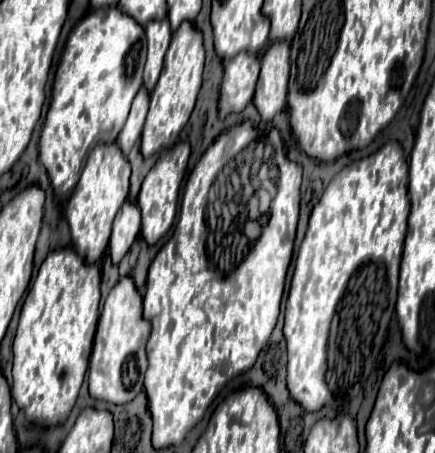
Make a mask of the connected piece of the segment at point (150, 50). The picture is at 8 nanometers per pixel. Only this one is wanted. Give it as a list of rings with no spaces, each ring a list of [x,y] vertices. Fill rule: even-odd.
[[[167,19],[149,21],[145,25],[145,35],[147,35],[147,63],[145,63],[143,81],[145,81],[147,91],[151,91],[161,73],[165,49],[169,47],[169,37],[171,37],[169,21]]]

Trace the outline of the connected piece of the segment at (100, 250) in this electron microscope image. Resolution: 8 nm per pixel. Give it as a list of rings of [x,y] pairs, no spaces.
[[[99,143],[87,157],[83,173],[65,207],[73,247],[87,263],[97,263],[105,253],[113,217],[121,209],[129,193],[129,175],[131,175],[129,161],[121,153],[117,143]]]

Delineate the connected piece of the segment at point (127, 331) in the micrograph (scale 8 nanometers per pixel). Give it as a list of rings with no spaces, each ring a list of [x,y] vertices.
[[[121,277],[113,289],[109,291],[103,311],[99,315],[99,323],[97,323],[97,333],[95,333],[95,341],[93,341],[93,351],[91,351],[91,359],[89,359],[89,395],[101,401],[109,401],[109,403],[127,403],[131,401],[141,389],[133,389],[133,387],[125,387],[123,379],[121,379],[121,367],[123,361],[131,355],[135,355],[139,351],[139,345],[143,341],[145,335],[149,335],[149,323],[143,319],[143,305],[141,305],[141,295],[133,283],[131,277]]]

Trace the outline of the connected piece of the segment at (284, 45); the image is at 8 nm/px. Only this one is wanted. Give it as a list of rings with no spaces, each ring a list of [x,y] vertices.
[[[273,41],[261,55],[261,73],[253,103],[263,121],[271,121],[287,105],[289,41]]]

